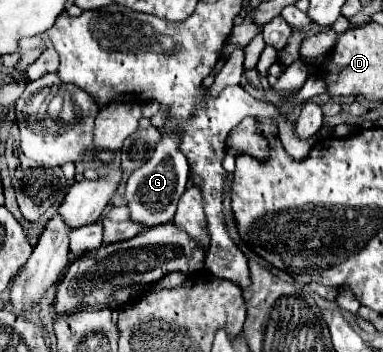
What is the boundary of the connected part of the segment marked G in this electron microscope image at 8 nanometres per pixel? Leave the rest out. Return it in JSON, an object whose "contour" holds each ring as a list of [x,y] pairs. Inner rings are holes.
{"contour":[[[162,131],[162,137],[154,149],[154,155],[136,171],[126,181],[126,205],[130,209],[130,221],[140,223],[144,227],[156,227],[156,225],[166,225],[174,219],[176,205],[186,191],[188,183],[188,159],[180,151],[180,131]]]}

